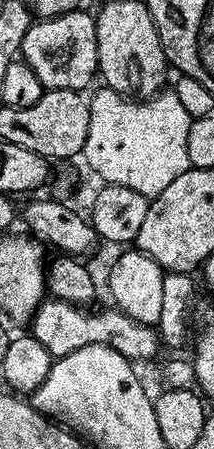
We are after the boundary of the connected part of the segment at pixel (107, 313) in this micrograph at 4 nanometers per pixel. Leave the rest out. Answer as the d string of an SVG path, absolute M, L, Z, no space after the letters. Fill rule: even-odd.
M45 300L32 315L30 333L38 340L38 344L42 344L42 348L49 350L56 358L66 356L70 352L78 352L78 348L86 348L90 344L114 348L114 352L129 360L152 358L156 349L161 349L161 340L153 327L130 320L130 316L126 316L121 310L107 309L91 314L91 309L73 306L70 302Z

